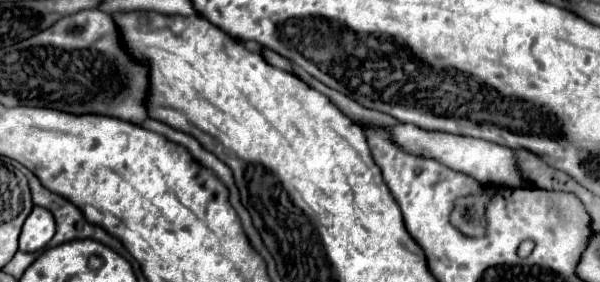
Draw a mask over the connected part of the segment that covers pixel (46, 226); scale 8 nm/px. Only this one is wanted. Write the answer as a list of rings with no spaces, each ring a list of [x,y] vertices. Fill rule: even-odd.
[[[35,207],[23,225],[19,237],[19,249],[39,251],[53,239],[53,233],[55,233],[53,215],[45,207]]]

